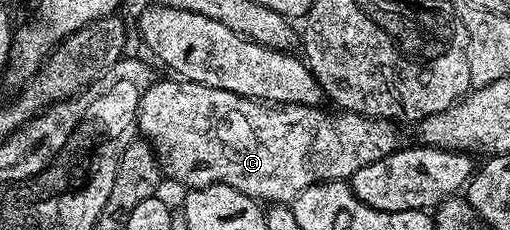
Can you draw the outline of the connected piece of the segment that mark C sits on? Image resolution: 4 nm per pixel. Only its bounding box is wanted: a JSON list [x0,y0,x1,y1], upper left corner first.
[136,80,383,204]

